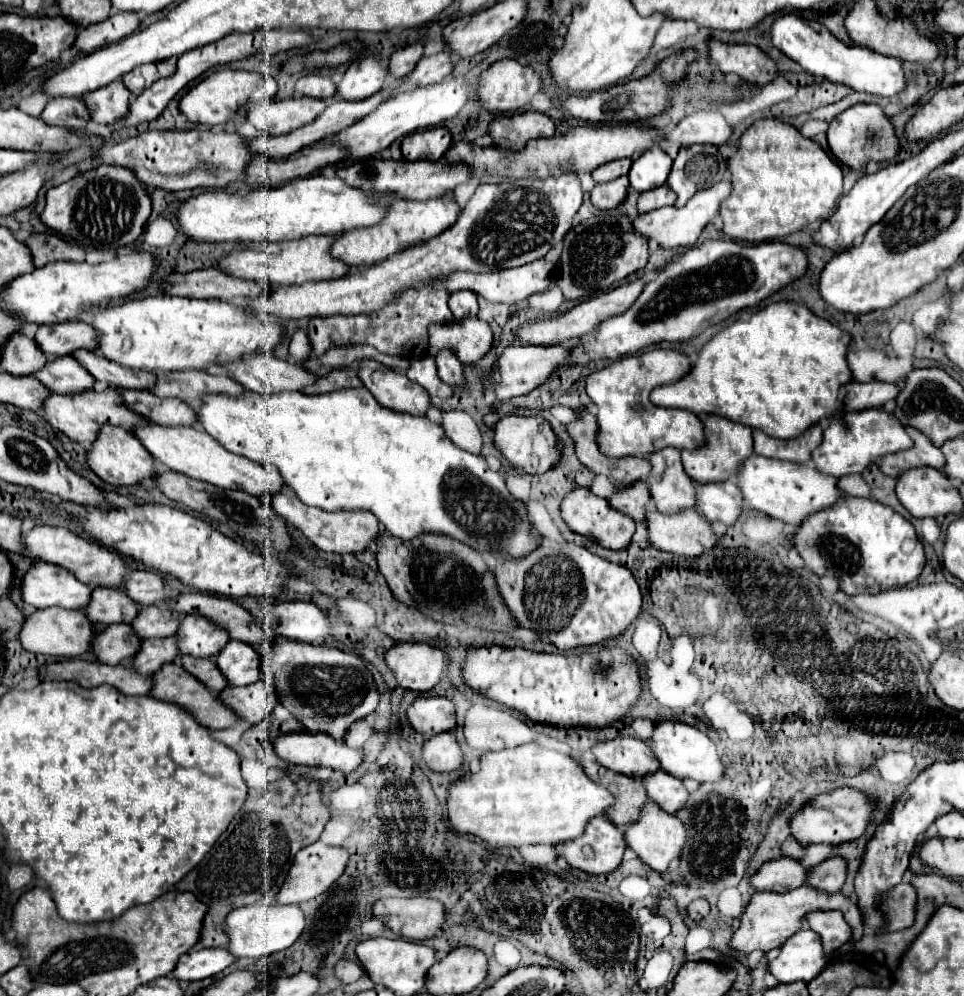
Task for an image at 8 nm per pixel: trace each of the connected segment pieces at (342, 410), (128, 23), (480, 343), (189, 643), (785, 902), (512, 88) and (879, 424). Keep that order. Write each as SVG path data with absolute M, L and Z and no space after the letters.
M361 386L361 388L347 388L347 390L335 390L329 394L319 394L319 396L309 396L303 392L273 392L273 394L257 394L257 392L243 392L241 398L235 396L227 396L227 394L205 394L203 404L195 410L197 412L197 422L203 426L203 430L207 434L211 434L217 442L221 442L221 446L225 446L229 452L251 458L255 462L261 464L271 464L279 470L285 486L289 486L301 502L305 502L307 506L317 506L321 510L367 510L371 514L375 514L379 518L379 522L385 526L385 530L391 536L397 536L401 540L413 540L417 534L421 532L441 532L447 536L453 536L477 550L493 550L499 548L501 552L509 552L511 556L525 556L529 550L533 550L533 546L537 546L537 540L531 534L531 528L525 520L525 506L523 502L515 500L507 488L505 488L505 480L499 476L499 472L489 470L485 458L469 454L461 448L457 448L447 436L443 426L427 420L425 416L411 416L411 414L401 414L401 412L393 412L389 408L383 408L373 396L371 392Z
M119 12L115 16L109 16L107 20L99 24L91 24L85 30L79 32L75 48L79 48L83 54L89 54L97 48L103 48L107 44L119 42L125 36L131 36L139 30L139 14L135 12Z
M465 318L453 324L429 326L429 352L435 356L441 348L449 348L463 364L481 360L493 344L493 334L487 322Z
M189 614L177 632L181 654L191 654L199 658L217 656L225 644L231 640L221 626L201 614Z
M801 886L801 888L795 888L791 892L785 892L785 894L755 892L745 914L739 918L737 930L735 930L733 940L731 940L731 948L741 952L741 954L751 954L753 950L761 950L767 954L769 950L779 948L781 942L789 940L789 936L799 932L803 928L805 916L809 912L815 912L815 910L839 910L839 912L843 912L845 920L849 920L849 924L853 928L852 940L857 941L864 935L863 916L859 912L857 904L849 896L845 896L841 892L829 894L829 892L809 888L809 886Z
M499 60L481 74L477 98L491 112L515 112L543 90L543 78L517 60Z
M863 410L863 412L841 412L841 420L837 416L829 418L829 424L823 432L823 442L813 450L811 460L815 468L823 474L841 478L845 474L863 472L871 462L881 460L887 454L911 448L913 442L907 436L905 428L885 410Z

